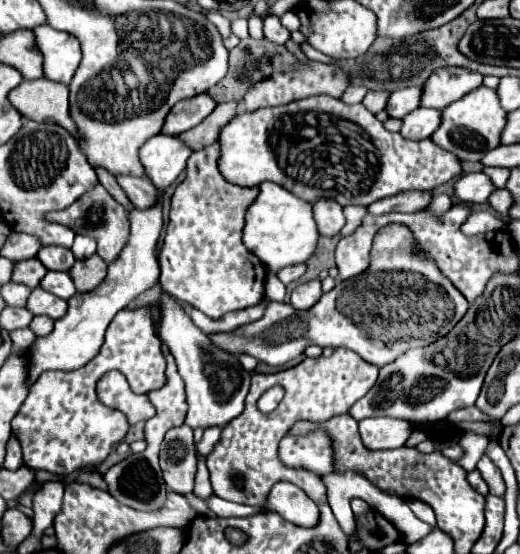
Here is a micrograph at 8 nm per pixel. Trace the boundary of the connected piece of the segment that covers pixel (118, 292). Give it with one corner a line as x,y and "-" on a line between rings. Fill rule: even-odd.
161,203
146,210
133,209
128,216
130,236
123,253
107,269
107,277
99,283
97,289
89,293
75,293
67,303
67,313
55,321
55,327
49,335
37,337
35,343
23,353
27,357
27,385
35,383
43,371
75,371
87,365
101,349
105,329
113,317
127,307
135,297
147,289
159,285
159,265
155,257
155,243
159,239
163,217

